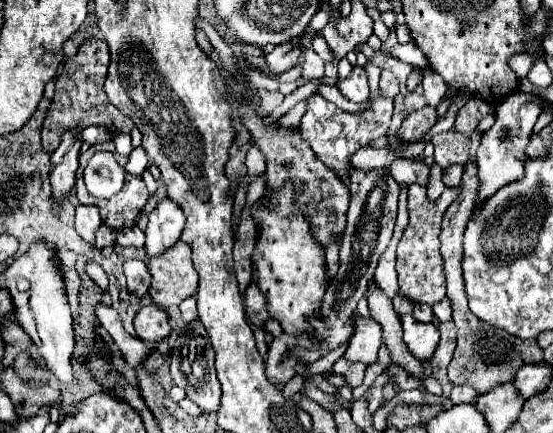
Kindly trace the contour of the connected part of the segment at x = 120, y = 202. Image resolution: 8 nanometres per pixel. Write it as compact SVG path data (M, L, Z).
M84 160L80 162L80 170L76 172L76 194L78 194L80 204L96 204L100 208L102 224L106 224L112 230L134 226L140 210L146 206L150 198L144 180L128 176L122 190L116 196L112 196L110 200L100 200L88 194L82 180L82 168L84 168Z

